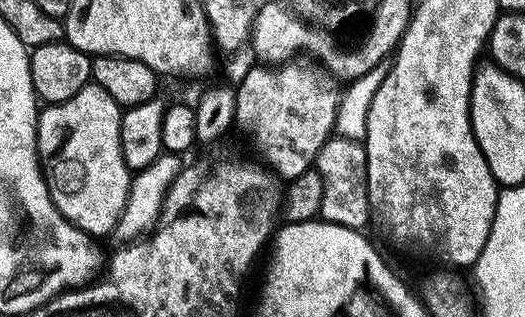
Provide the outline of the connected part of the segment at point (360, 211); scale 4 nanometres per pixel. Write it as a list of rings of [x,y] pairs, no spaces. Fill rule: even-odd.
[[[332,138],[323,146],[315,170],[323,178],[323,206],[320,219],[327,224],[344,228],[368,229],[373,216],[368,196],[368,150],[359,140]]]

